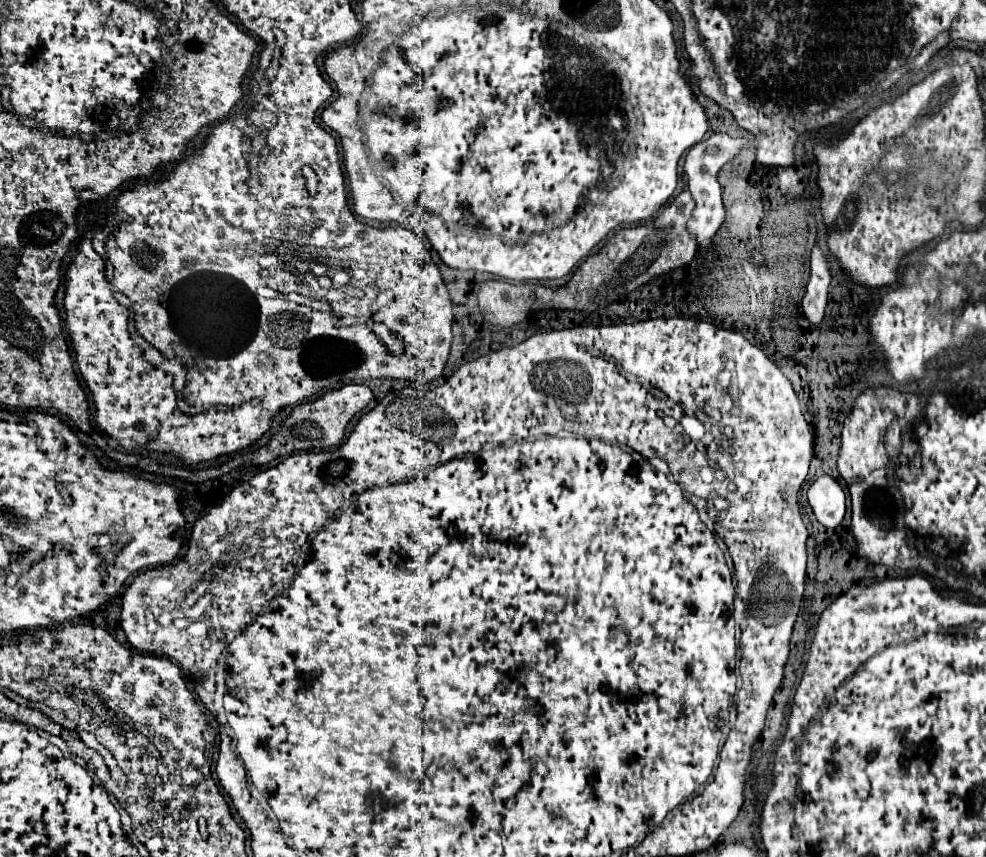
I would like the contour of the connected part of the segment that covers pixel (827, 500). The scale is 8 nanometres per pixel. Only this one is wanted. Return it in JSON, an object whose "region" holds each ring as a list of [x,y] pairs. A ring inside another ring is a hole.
{"region":[[[821,475],[807,489],[807,501],[823,527],[835,529],[845,517],[845,493],[841,485],[829,477]]]}

